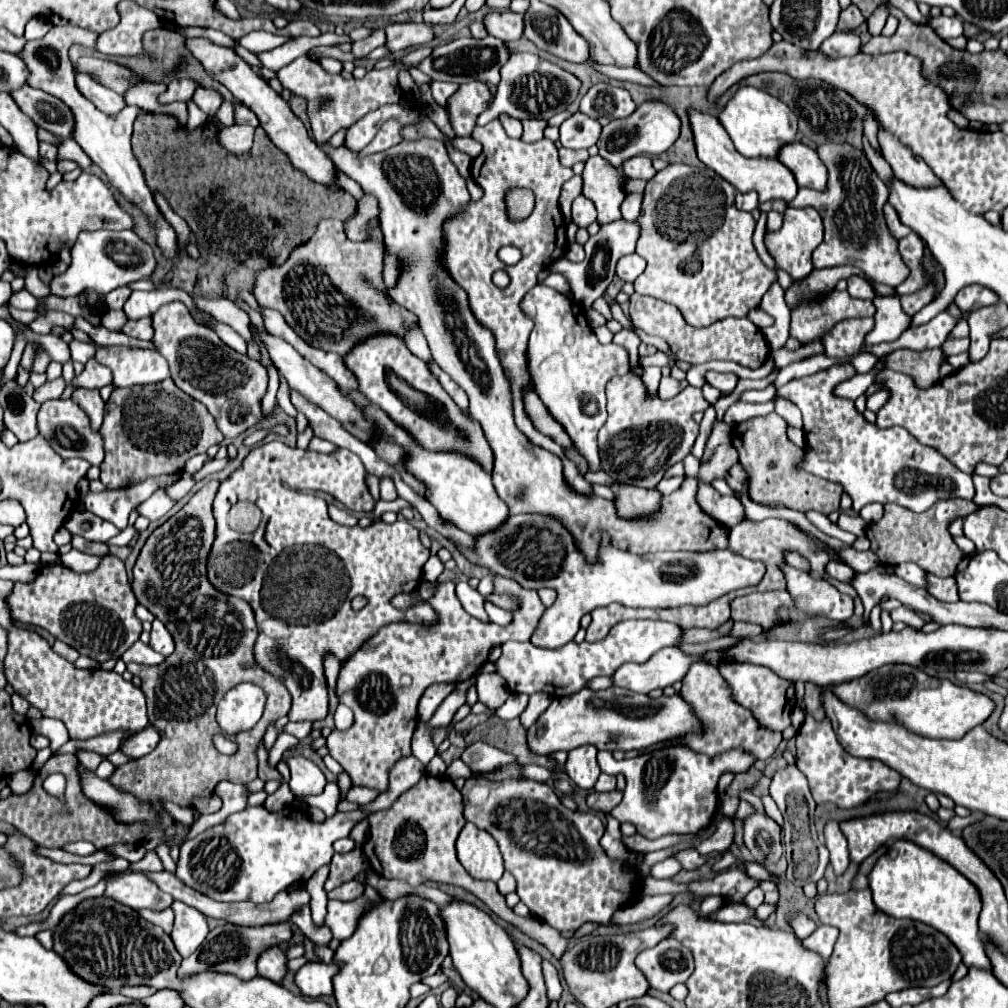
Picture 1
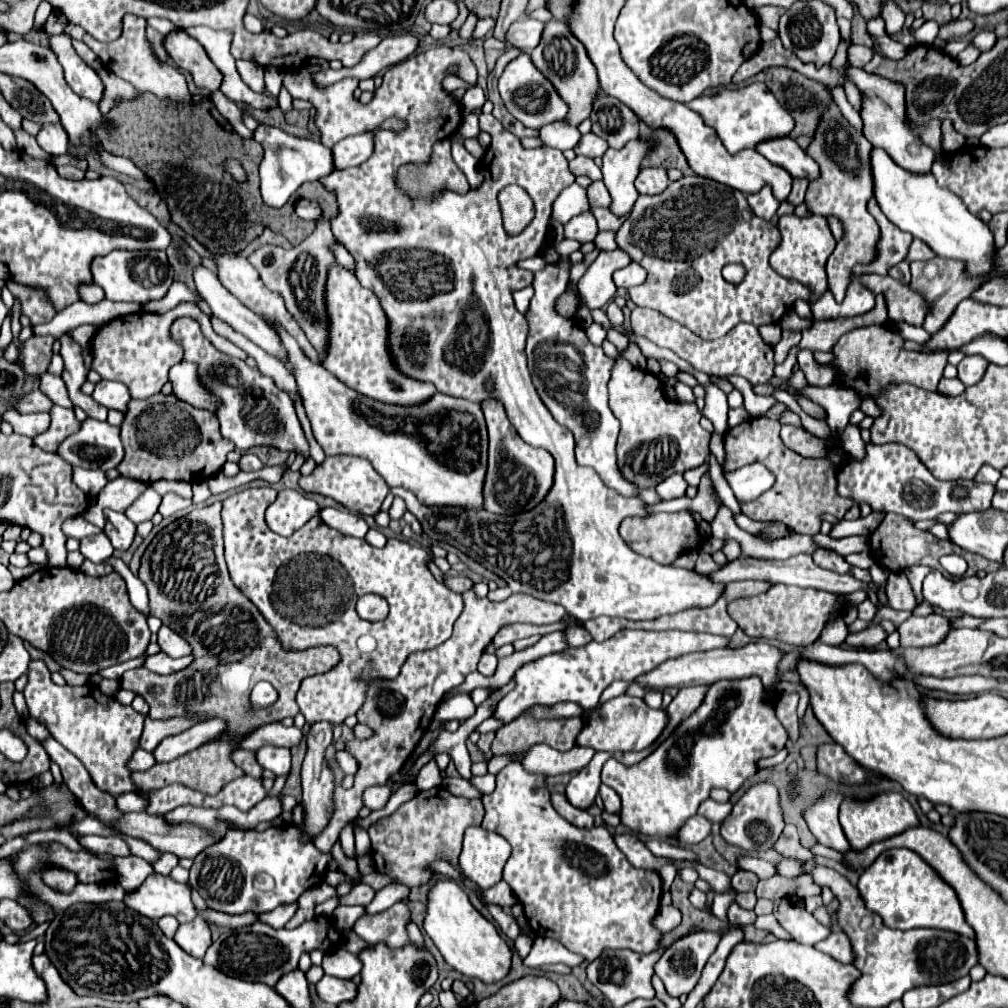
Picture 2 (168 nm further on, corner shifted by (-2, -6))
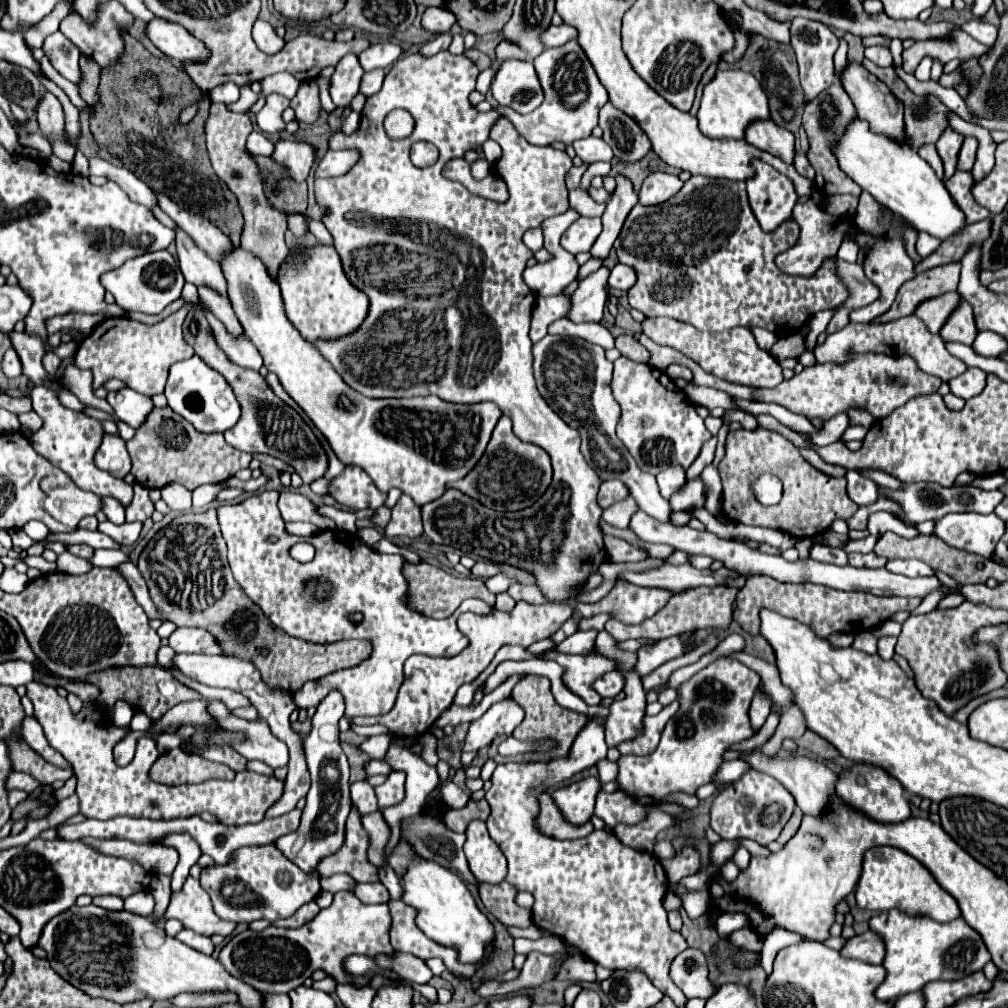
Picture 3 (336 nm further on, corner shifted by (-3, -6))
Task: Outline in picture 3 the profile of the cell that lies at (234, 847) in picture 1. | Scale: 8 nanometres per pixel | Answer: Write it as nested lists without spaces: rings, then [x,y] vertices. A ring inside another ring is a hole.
[[[275,844],[245,846],[235,850],[227,864],[205,866],[201,870],[201,886],[209,894],[215,914],[235,924],[249,924],[257,918],[269,922],[289,918],[299,906],[321,892],[319,874],[303,872]]]

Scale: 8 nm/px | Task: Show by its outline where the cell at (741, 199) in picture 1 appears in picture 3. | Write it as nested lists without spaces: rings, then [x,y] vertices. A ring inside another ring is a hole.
[[[755,160],[755,176],[751,180],[747,180],[745,184],[747,184],[751,210],[753,210],[757,222],[761,224],[763,230],[773,230],[783,220],[791,218],[791,210],[793,210],[793,206],[797,202],[797,194],[795,194],[793,184],[791,184],[791,180],[787,176],[779,174],[773,166],[769,166],[769,164],[761,162],[761,160]]]

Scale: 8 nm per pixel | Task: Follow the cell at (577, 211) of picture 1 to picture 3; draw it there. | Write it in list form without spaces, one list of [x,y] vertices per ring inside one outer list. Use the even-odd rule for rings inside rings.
[[[581,216],[561,236],[561,246],[571,254],[587,252],[587,250],[591,250],[593,242],[597,240],[599,234],[601,234],[601,218]]]

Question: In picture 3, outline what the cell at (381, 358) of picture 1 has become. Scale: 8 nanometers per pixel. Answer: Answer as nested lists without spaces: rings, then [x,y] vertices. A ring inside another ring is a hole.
[[[317,244],[305,254],[307,260],[291,260],[283,264],[279,274],[287,318],[311,344],[317,340],[339,340],[357,332],[369,314],[369,298],[351,284],[335,248]]]

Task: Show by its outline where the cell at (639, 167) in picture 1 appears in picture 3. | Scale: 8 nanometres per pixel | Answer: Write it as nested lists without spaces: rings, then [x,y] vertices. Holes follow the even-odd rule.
[[[653,172],[643,180],[643,186],[639,190],[639,202],[645,206],[661,204],[669,200],[669,196],[679,192],[681,186],[683,182],[677,176],[667,172]]]

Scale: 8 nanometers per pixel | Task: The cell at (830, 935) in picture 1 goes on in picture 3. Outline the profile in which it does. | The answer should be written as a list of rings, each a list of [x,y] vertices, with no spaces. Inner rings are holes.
[[[865,932],[865,934],[845,940],[845,944],[839,952],[845,958],[855,958],[855,960],[861,960],[867,964],[881,964],[883,942],[873,932]]]

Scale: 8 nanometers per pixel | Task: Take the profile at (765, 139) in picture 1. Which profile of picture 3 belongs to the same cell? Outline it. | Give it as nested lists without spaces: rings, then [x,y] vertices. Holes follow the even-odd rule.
[[[717,70],[715,78],[705,86],[699,108],[699,130],[717,140],[741,140],[749,124],[769,120],[769,100],[759,80],[743,70]]]

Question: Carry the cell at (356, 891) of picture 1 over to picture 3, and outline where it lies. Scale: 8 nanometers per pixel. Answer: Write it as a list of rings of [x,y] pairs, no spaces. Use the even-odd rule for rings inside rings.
[[[367,882],[367,884],[357,884],[355,886],[355,896],[363,904],[381,904],[389,902],[389,892],[381,882]]]

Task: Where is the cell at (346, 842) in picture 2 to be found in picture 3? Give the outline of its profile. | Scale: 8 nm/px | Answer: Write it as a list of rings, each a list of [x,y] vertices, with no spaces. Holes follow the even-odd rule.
[[[351,890],[335,892],[333,904],[321,910],[311,922],[303,924],[295,930],[269,926],[263,932],[253,932],[245,928],[229,938],[229,942],[219,952],[219,962],[225,970],[251,984],[255,990],[263,994],[285,994],[291,988],[303,984],[317,968],[323,968],[335,982],[353,982],[357,986],[365,986],[373,974],[363,978],[349,978],[341,970],[341,960],[349,954],[391,954],[393,948],[389,944],[387,928],[391,926],[391,914],[387,904],[363,904]]]

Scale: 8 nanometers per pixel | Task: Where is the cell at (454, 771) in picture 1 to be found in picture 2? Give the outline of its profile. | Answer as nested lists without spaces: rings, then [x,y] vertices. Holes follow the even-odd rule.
[[[494,774],[474,776],[470,782],[472,782],[478,790],[482,790],[482,792],[492,792],[492,790],[494,790],[494,784],[496,784],[496,776],[494,776]]]

